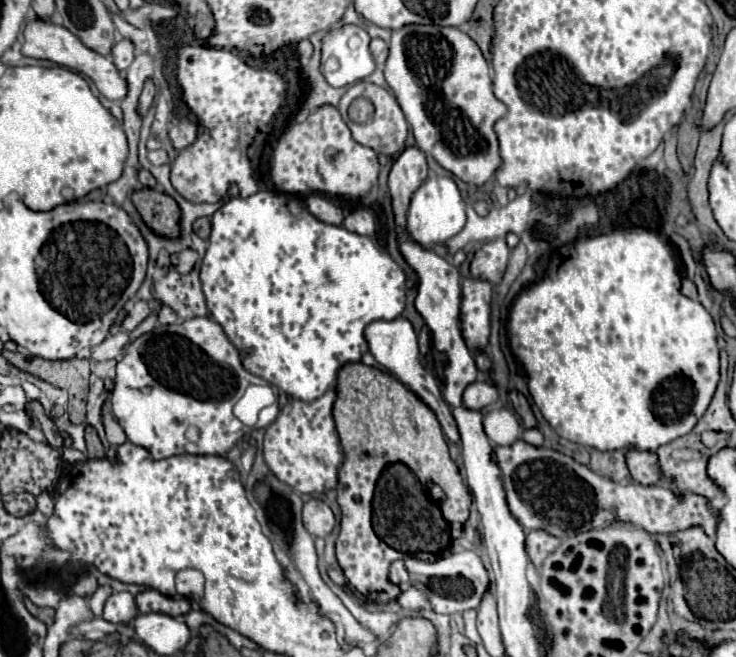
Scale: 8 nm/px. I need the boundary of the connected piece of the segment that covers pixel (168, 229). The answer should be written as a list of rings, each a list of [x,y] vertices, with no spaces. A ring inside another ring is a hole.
[[[143,189],[143,191],[135,191],[131,195],[131,201],[137,207],[145,225],[155,235],[167,237],[167,239],[179,237],[181,211],[173,197],[155,189]]]

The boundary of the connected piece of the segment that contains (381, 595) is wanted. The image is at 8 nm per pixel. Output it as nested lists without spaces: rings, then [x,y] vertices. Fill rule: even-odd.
[[[357,361],[339,369],[335,389],[337,401],[333,405],[333,419],[345,453],[337,483],[337,503],[341,507],[337,561],[351,589],[361,593],[367,601],[387,603],[396,600],[400,594],[399,587],[387,579],[389,567],[393,561],[403,559],[404,554],[381,541],[373,529],[372,501],[381,469],[385,469],[389,461],[405,461],[421,481],[433,479],[439,483],[445,491],[445,519],[451,525],[452,539],[461,535],[461,525],[469,517],[471,497],[457,465],[449,457],[447,439],[435,413],[399,379]]]

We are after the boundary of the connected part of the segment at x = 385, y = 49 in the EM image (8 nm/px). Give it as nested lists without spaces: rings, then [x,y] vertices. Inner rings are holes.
[[[371,39],[371,55],[375,59],[375,63],[381,67],[387,61],[389,55],[389,45],[383,39]]]

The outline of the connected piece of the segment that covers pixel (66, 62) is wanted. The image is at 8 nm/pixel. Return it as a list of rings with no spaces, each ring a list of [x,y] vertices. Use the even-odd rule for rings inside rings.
[[[33,19],[33,21],[27,21],[25,23],[25,29],[23,29],[23,45],[21,45],[21,53],[25,57],[35,57],[35,59],[47,59],[47,61],[53,61],[61,67],[67,67],[67,69],[73,69],[85,77],[89,77],[95,87],[99,89],[99,93],[107,99],[123,99],[127,95],[127,83],[125,79],[121,77],[121,73],[117,71],[117,67],[113,65],[113,61],[109,57],[103,57],[95,51],[91,51],[89,47],[85,47],[81,43],[81,39],[73,33],[69,33],[65,27],[61,25],[55,25],[53,21],[43,21],[43,19]]]

